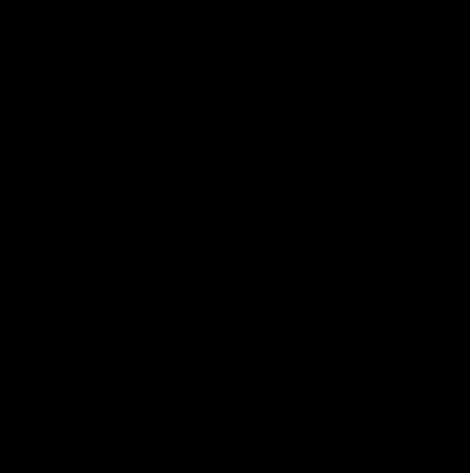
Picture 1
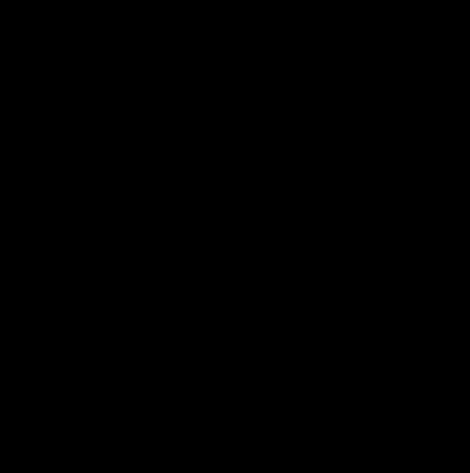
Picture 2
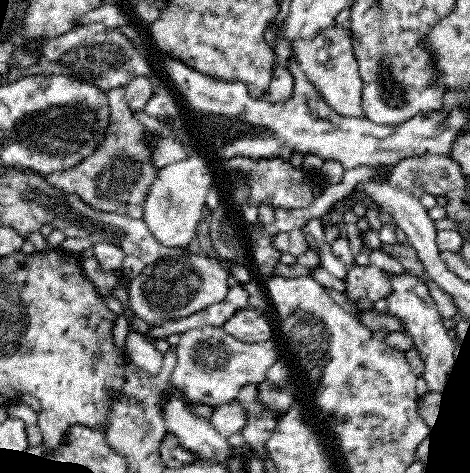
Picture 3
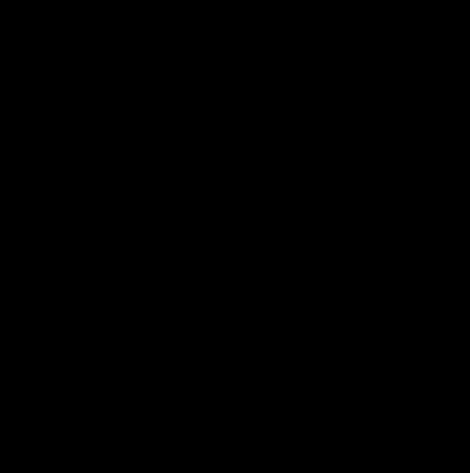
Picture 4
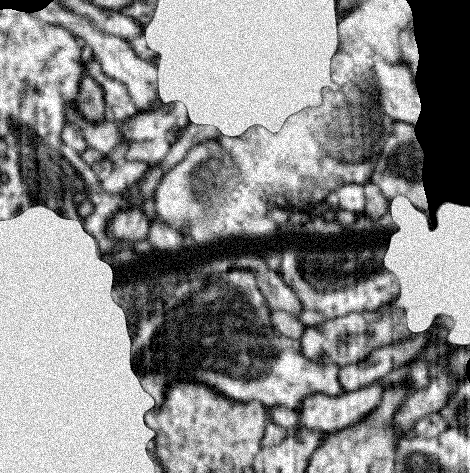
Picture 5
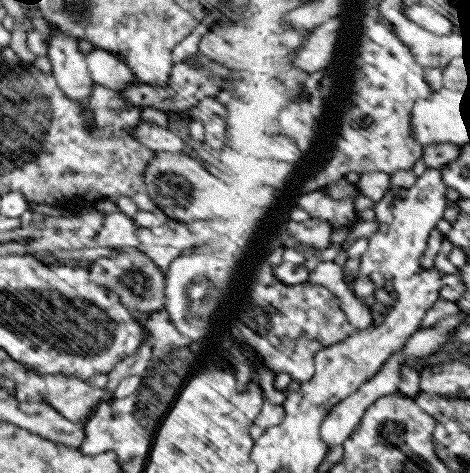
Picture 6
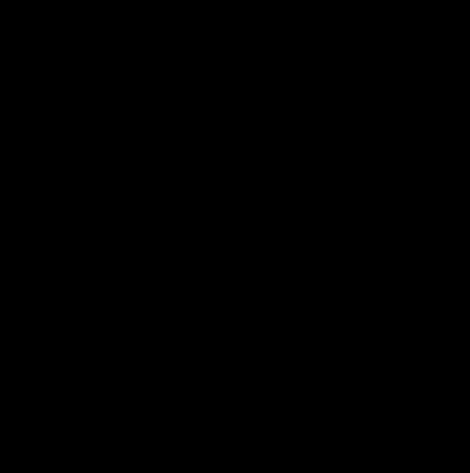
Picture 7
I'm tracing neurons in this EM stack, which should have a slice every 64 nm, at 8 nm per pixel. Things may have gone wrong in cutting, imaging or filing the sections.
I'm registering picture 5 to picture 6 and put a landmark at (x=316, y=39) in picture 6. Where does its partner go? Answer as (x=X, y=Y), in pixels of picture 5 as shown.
(x=101, y=40)

